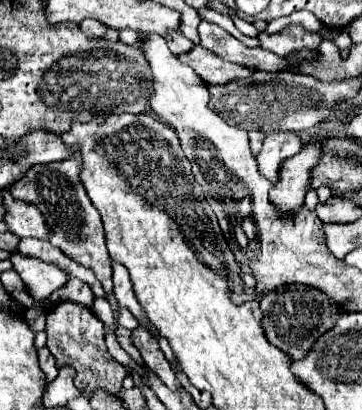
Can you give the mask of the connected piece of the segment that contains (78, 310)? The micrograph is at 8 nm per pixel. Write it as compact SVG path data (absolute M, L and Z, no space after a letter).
M73 301L59 303L57 307L49 307L47 311L47 335L49 335L49 351L55 355L57 365L73 365L77 369L77 389L83 393L93 393L97 389L103 391L113 391L119 393L123 379L127 375L127 369L117 363L107 347L105 347L105 333L103 333L103 323L91 313L89 307L83 307Z

